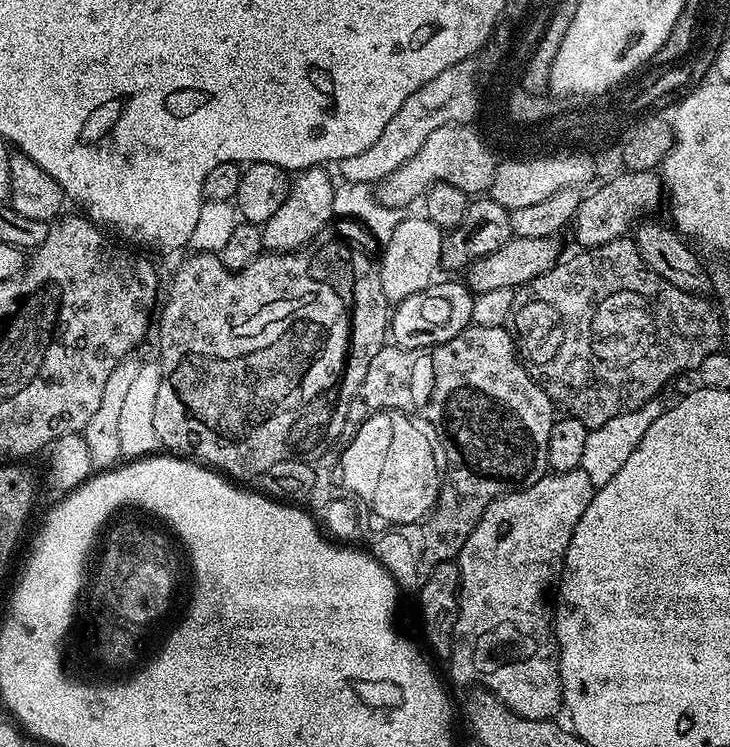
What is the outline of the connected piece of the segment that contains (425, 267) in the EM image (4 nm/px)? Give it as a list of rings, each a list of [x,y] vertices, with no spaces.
[[[417,214],[417,216],[404,216],[400,218],[394,228],[393,236],[383,245],[384,257],[379,257],[379,265],[382,280],[382,290],[390,302],[399,302],[410,298],[410,294],[418,294],[426,290],[441,275],[440,255],[442,254],[442,242],[445,233],[434,222],[430,222],[427,216]]]

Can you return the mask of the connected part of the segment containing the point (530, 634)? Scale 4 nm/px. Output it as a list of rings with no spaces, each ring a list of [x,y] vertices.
[[[578,467],[569,472],[558,472],[543,476],[538,482],[534,482],[534,486],[524,488],[520,492],[511,492],[505,496],[499,496],[482,514],[478,526],[474,526],[470,538],[466,538],[466,546],[462,546],[458,557],[460,565],[460,613],[458,614],[456,629],[452,635],[452,654],[446,660],[449,670],[452,671],[452,680],[456,684],[481,684],[484,690],[487,690],[500,703],[512,712],[518,713],[522,718],[550,720],[557,715],[555,712],[561,711],[562,708],[564,692],[560,689],[560,661],[556,647],[554,608],[550,603],[550,593],[560,575],[564,555],[570,546],[570,538],[574,534],[574,526],[578,526],[578,518],[582,518],[582,514],[586,514],[586,506],[590,506],[593,491],[590,478],[586,478],[586,474]]]

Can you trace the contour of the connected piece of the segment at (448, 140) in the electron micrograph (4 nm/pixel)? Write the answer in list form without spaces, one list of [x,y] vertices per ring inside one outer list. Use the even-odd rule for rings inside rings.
[[[441,129],[430,140],[422,142],[422,150],[418,150],[410,162],[402,162],[398,170],[380,181],[378,200],[388,208],[403,210],[411,200],[419,201],[434,184],[449,184],[469,194],[484,194],[492,187],[495,169],[488,153],[474,135],[464,129]]]

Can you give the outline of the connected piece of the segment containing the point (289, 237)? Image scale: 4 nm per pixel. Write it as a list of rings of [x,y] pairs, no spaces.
[[[324,166],[305,168],[295,173],[288,185],[286,200],[272,217],[261,227],[264,248],[269,252],[292,252],[308,244],[319,232],[329,227],[328,219],[333,219],[332,207],[337,185],[328,177],[329,169]]]

